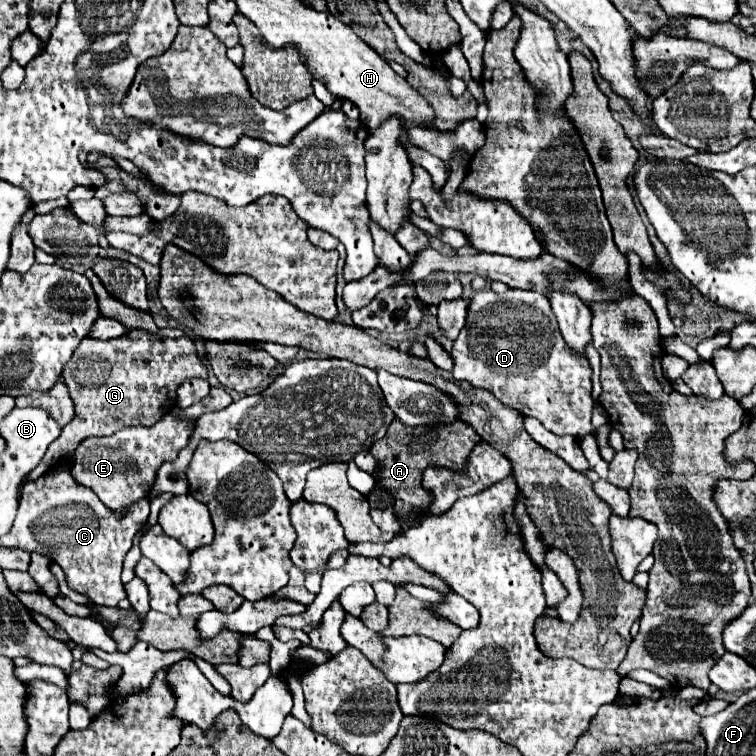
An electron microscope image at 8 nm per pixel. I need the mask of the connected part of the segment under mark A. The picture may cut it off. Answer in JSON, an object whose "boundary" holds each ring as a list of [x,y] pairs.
{"boundary":[[[393,420],[387,434],[369,448],[369,454],[375,456],[377,460],[379,472],[375,472],[375,476],[377,476],[379,488],[387,490],[395,498],[395,504],[393,504],[395,516],[403,518],[403,516],[423,514],[431,504],[431,492],[421,486],[423,470],[427,466],[445,466],[453,472],[459,472],[467,464],[469,452],[479,442],[481,442],[481,436],[461,420],[455,420],[455,424],[451,426],[437,424],[437,426],[417,426],[417,428],[407,428],[399,420]]]}

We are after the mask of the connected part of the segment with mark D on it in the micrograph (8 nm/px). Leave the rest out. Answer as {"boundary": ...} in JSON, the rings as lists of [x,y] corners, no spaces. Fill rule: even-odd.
{"boundary":[[[489,290],[473,294],[469,298],[469,310],[467,324],[451,350],[455,360],[455,380],[467,380],[475,388],[493,392],[495,398],[505,406],[515,408],[523,416],[535,416],[547,430],[555,434],[571,434],[575,438],[591,434],[591,410],[595,406],[591,398],[593,368],[585,354],[575,354],[561,338],[555,316],[551,316],[549,300],[541,292],[511,290],[509,294],[501,296]]]}

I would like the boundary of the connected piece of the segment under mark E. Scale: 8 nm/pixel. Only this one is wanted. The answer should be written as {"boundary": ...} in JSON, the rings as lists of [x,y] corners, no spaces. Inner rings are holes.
{"boundary":[[[167,414],[149,428],[131,426],[111,436],[87,438],[83,440],[83,444],[79,444],[79,454],[71,468],[71,474],[75,482],[91,488],[109,510],[127,512],[129,506],[133,506],[151,492],[161,464],[173,462],[179,450],[187,446],[191,424],[191,420]]]}

